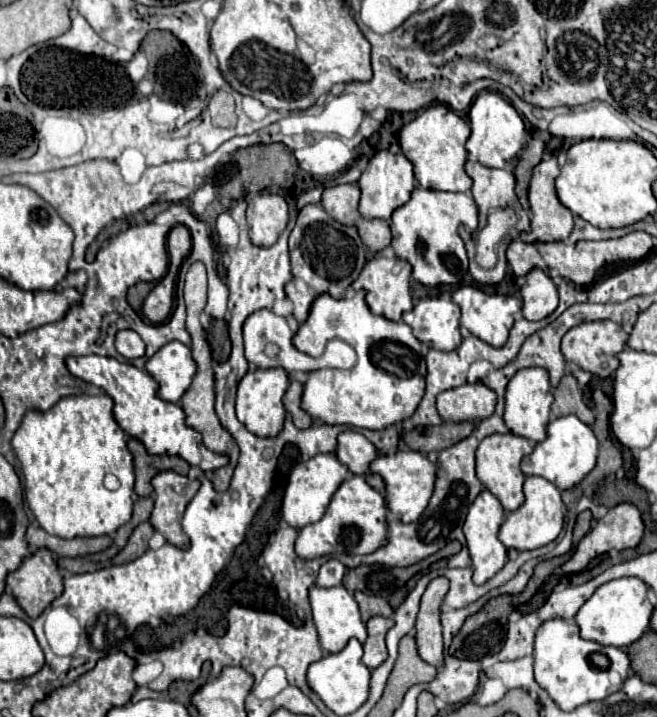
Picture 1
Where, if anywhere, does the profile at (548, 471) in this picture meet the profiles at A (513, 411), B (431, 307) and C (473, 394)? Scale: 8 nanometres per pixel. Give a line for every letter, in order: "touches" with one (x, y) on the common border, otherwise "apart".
A: touches (546, 432)
B: apart
C: apart

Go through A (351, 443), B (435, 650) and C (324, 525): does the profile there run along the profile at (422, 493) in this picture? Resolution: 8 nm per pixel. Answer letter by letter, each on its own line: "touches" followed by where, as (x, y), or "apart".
A: touches (378, 473)
B: apart
C: touches (387, 503)

